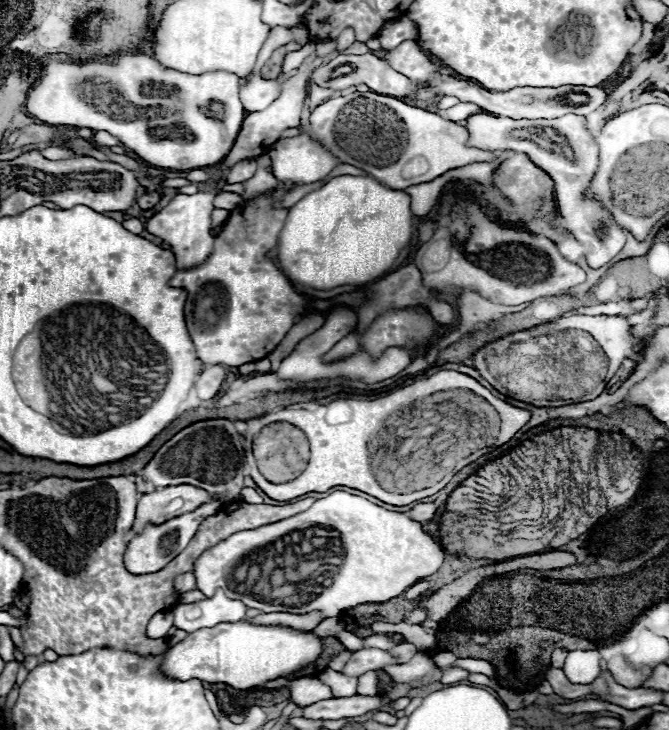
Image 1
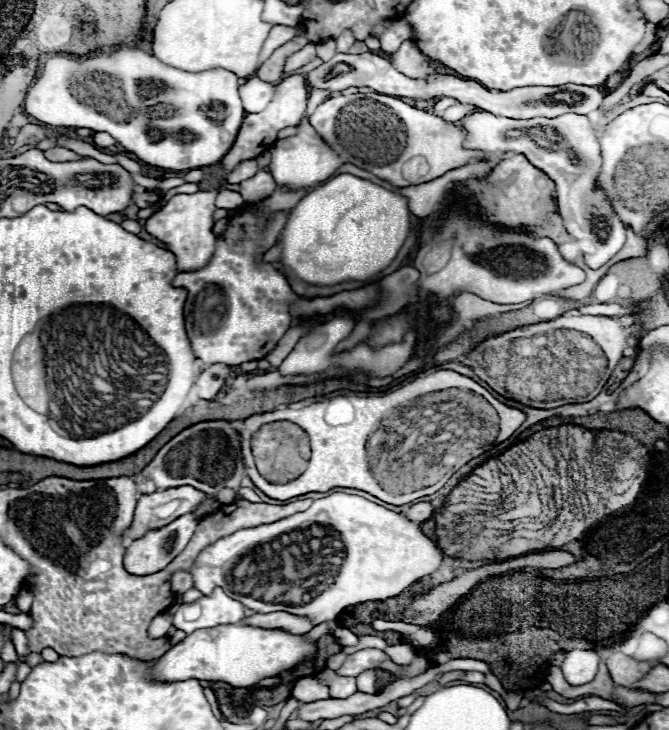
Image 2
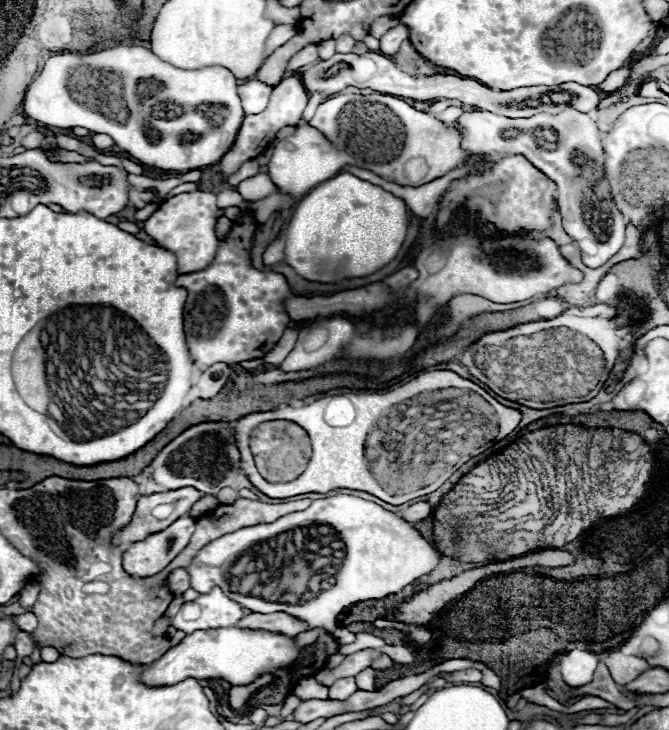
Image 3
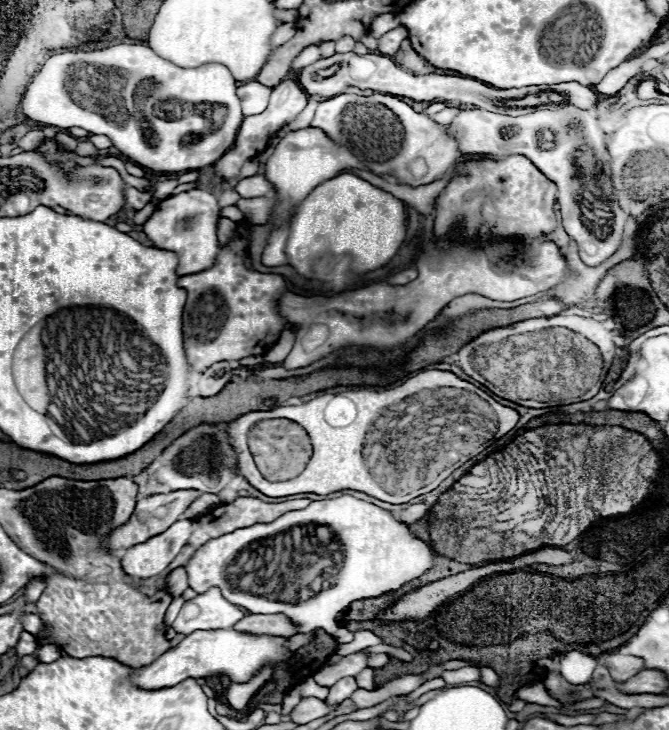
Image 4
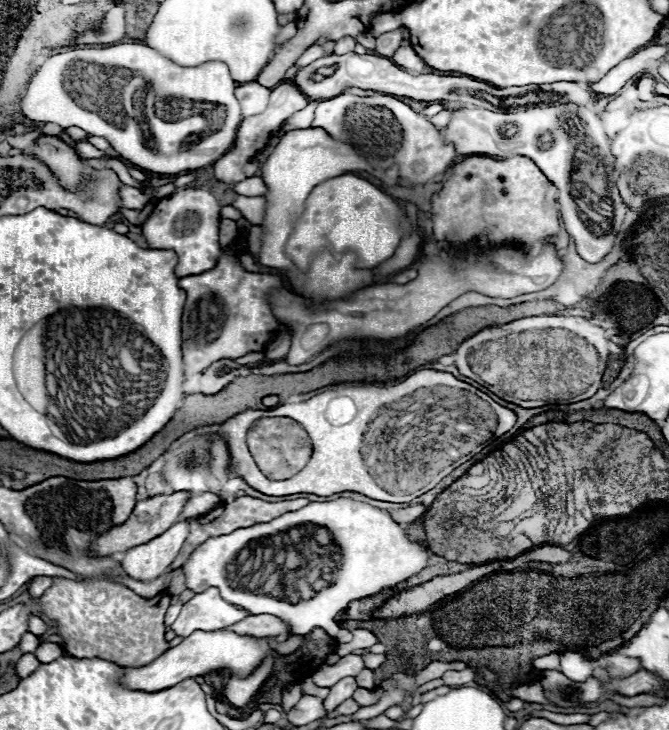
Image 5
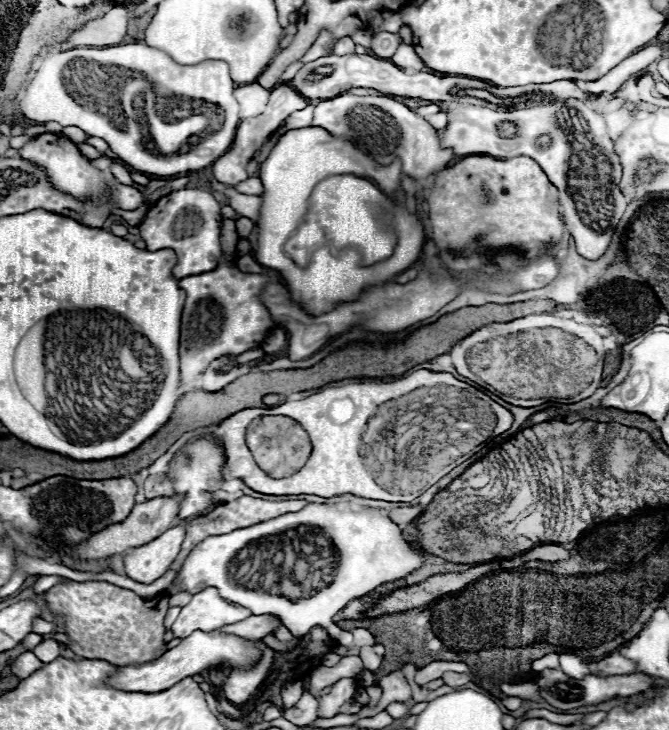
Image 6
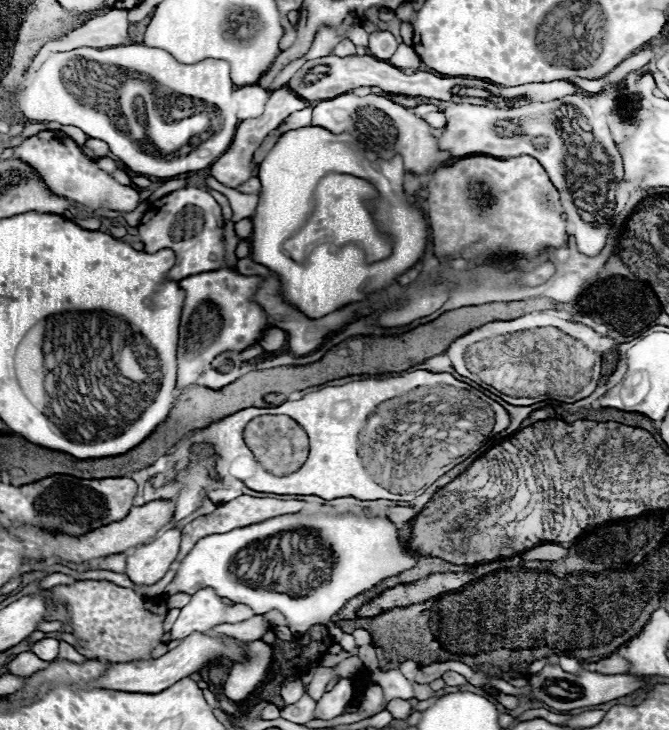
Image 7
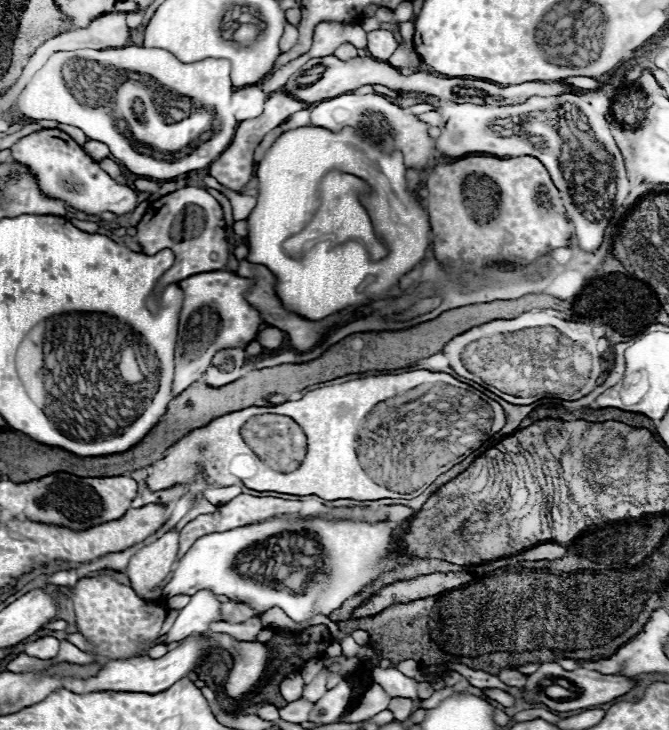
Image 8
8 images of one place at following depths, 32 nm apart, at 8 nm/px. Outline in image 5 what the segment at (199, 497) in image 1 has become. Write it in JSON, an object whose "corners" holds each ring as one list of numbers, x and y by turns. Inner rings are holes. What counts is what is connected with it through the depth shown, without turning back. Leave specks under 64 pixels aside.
{"corners":[[174,492,170,496,154,496,154,498,146,498,142,502,136,502,130,518,124,524,112,526,94,538,94,542,90,544,90,554,92,556,112,556,118,552,126,552,128,548,134,548,138,544,150,542,154,536,160,536,162,532,166,532,166,528,170,528,172,524,176,524,180,520,180,512,182,512,188,496,190,496,188,492]]}

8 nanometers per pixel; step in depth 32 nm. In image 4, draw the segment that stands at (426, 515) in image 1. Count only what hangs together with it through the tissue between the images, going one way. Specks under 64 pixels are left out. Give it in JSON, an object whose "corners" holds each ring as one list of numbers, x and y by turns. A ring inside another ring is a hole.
{"corners":[[416,502,416,504,400,510,400,512,394,512,394,516,396,516,396,520,400,520,404,524,414,524,416,520,424,518,430,508,432,508,432,502]]}

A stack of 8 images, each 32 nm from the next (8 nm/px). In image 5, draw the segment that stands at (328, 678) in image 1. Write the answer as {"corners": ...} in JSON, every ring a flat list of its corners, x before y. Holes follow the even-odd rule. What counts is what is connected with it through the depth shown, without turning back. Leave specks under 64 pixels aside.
{"corners":[[350,678,350,680,340,680,338,684,334,684,334,686,330,688,330,694,322,700,322,706,324,706,326,714,332,714,344,700,352,698,352,694,354,694,356,688,358,688,358,686,356,686,356,680,354,680,354,678]]}

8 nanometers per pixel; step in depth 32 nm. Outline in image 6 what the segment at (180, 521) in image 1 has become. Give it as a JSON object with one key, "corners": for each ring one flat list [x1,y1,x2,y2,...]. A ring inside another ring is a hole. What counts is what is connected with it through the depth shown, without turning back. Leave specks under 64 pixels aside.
{"corners":[[174,526,166,530,162,536,158,536,156,540,132,548,124,556,126,574,142,584,152,584,154,580,164,576,180,552,184,534,186,534,184,526]]}

